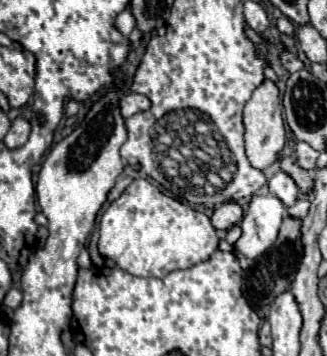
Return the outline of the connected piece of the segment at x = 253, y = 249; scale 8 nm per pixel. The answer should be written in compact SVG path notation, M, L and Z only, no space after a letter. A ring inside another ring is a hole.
M253 196L249 208L241 220L241 238L235 244L239 252L247 258L257 258L263 254L275 240L281 226L285 204L277 196Z

